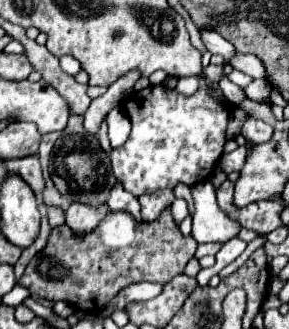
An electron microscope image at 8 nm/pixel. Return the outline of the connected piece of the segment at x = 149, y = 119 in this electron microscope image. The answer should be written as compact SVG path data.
M149 85L145 91L129 93L123 99L123 111L131 121L131 137L119 149L111 153L111 167L117 181L135 197L153 193L157 189L173 189L177 183L197 185L211 177L217 167L217 161L223 155L223 145L227 143L227 121L231 117L231 107L219 103L207 89L197 89L193 95L181 95L177 89L165 85Z

